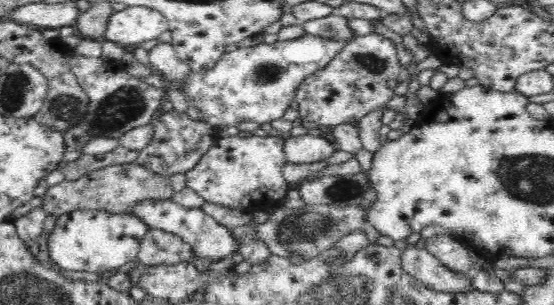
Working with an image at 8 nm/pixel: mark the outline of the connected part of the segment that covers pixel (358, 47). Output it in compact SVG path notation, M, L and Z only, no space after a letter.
M373 33L356 36L339 50L339 52L320 71L309 75L297 89L294 99L298 102L299 121L308 120L321 126L337 126L359 120L370 111L383 107L393 96L397 86L400 63L397 59L395 43L381 34Z

